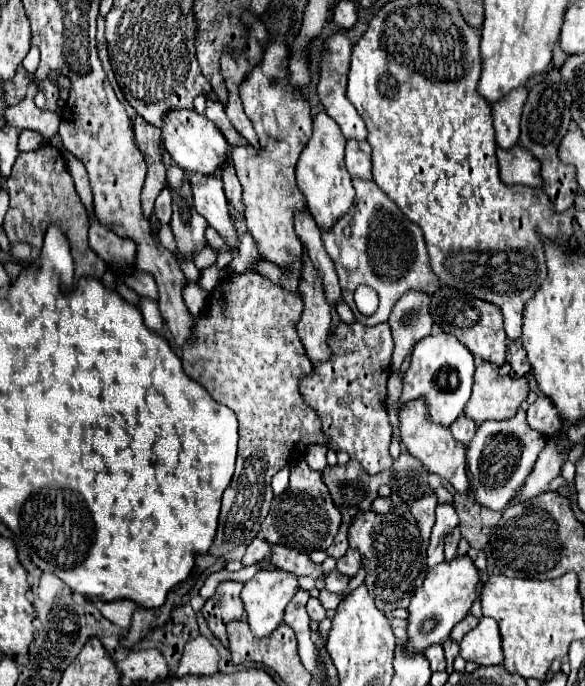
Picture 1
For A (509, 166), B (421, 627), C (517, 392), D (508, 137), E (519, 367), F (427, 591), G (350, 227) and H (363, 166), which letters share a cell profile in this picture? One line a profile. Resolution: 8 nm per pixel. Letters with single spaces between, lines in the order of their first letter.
A
B F
C
D
E
G
H

